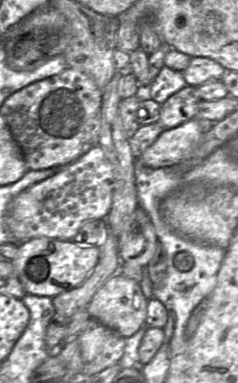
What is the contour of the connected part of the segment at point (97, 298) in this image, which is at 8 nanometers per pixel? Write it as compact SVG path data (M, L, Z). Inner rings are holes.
M116 273L96 292L87 307L87 311L91 318L118 331L123 337L129 338L142 327L147 327L147 305L148 300L144 296L140 284Z

